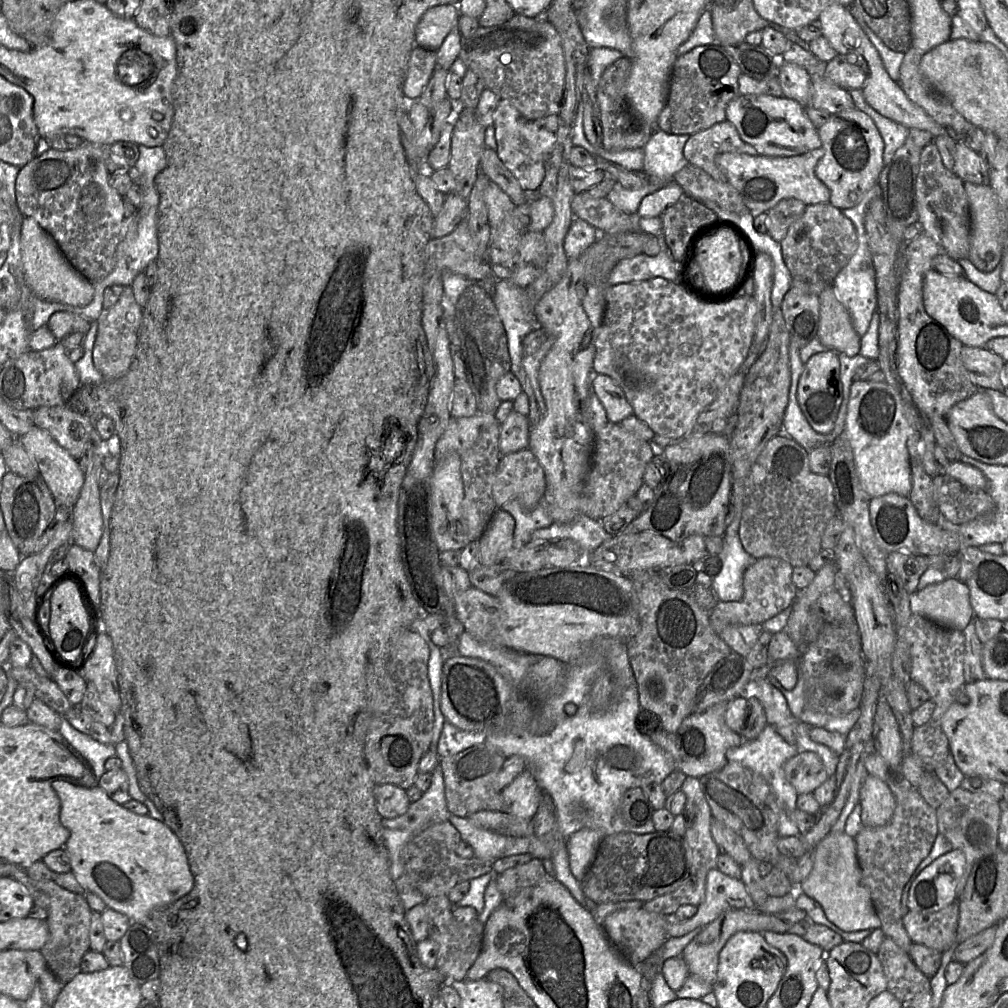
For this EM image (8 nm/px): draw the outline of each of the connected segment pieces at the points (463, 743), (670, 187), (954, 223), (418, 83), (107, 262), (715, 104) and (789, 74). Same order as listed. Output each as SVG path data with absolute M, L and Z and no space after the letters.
M445 721L437 746L437 754L440 758L450 757L471 746L484 743L485 739L485 732L465 731Z
M672 180L656 191L645 196L637 210L641 218L661 217L667 208L675 204L683 195L684 189Z
M933 142L927 144L921 152L916 197L921 231L932 237L950 258L957 261L967 258L971 218L964 181L945 167L938 147Z
M418 45L412 49L403 83L403 95L408 102L420 98L436 67L436 51Z
M93 143L72 150L50 147L20 169L15 184L16 202L22 215L34 219L48 232L68 262L91 283L102 280L114 269L119 233L125 219L124 198L109 184L110 173L105 164L109 156L108 148Z
M718 43L698 46L679 55L673 66L668 100L659 115L657 128L670 134L692 135L727 120L726 108L729 102L740 95L738 80L741 73L735 59Z
M780 61L779 82L783 96L808 107L811 104L811 75L803 67Z

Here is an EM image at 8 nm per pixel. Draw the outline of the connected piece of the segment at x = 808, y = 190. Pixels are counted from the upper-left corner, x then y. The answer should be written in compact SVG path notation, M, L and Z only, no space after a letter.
M822 146L805 154L790 157L726 152L718 154L715 162L724 173L726 181L742 195L749 210L753 214L761 214L767 213L785 198L796 198L806 205L828 203L830 189L816 175L816 166L823 155Z

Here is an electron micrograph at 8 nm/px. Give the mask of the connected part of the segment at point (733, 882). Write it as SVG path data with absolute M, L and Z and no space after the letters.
M717 868L706 877L705 899L697 913L686 921L667 916L667 938L678 937L713 922L719 915L732 909L755 909L756 905L741 879L730 877Z

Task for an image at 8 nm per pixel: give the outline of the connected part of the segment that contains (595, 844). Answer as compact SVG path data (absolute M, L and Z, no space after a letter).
M582 828L567 839L569 866L577 880L581 881L587 874L603 838L604 834L600 831Z

